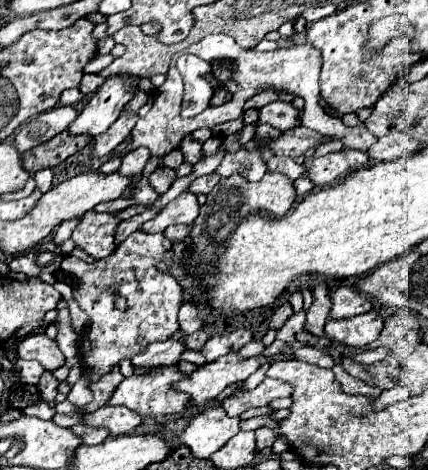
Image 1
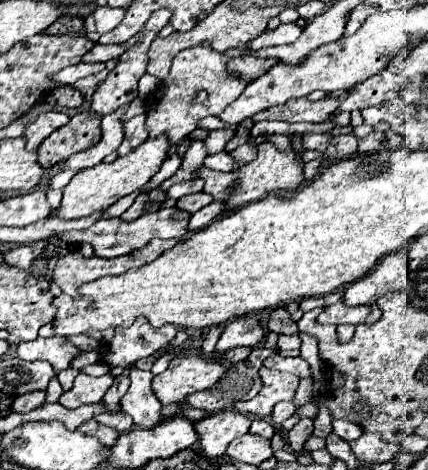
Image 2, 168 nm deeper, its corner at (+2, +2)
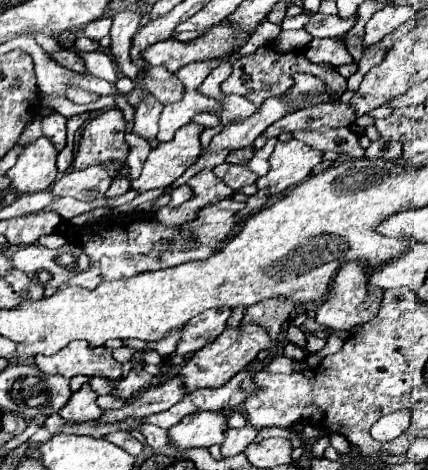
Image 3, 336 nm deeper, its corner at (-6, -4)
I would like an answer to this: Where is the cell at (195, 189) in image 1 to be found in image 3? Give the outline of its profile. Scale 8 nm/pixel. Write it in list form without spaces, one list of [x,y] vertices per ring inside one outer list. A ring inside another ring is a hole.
[[[180,186],[180,188],[174,188],[172,190],[172,206],[178,206],[178,204],[182,204],[182,202],[186,202],[186,200],[190,200],[192,196],[194,196],[194,192],[190,190],[190,186]]]

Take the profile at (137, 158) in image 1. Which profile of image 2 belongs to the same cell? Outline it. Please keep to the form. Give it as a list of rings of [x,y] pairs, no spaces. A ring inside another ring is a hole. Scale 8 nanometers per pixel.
[[[146,114],[134,116],[132,120],[124,122],[124,142],[118,148],[118,156],[126,156],[132,152],[136,146],[140,146],[148,138],[148,128],[146,128]]]

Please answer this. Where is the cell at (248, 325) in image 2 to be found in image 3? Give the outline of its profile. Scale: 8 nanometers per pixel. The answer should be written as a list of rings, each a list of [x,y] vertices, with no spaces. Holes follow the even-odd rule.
[[[264,300],[264,304],[254,304],[246,310],[242,326],[256,324],[268,332],[270,338],[278,338],[282,324],[286,322],[294,304],[290,300]]]

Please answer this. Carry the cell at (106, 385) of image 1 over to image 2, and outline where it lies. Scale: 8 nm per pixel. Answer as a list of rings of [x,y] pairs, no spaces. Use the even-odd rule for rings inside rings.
[[[78,374],[74,380],[74,386],[68,392],[62,392],[60,396],[60,404],[66,408],[78,408],[80,404],[92,404],[92,402],[100,402],[102,396],[106,394],[106,390],[112,386],[114,376],[106,374],[100,378],[92,378],[88,374]]]

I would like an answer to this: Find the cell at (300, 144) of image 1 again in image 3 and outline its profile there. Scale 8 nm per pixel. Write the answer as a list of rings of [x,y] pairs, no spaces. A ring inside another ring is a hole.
[[[230,164],[228,172],[226,172],[226,176],[222,180],[230,188],[238,190],[238,188],[242,188],[246,184],[254,184],[256,182],[256,174],[246,164]]]

